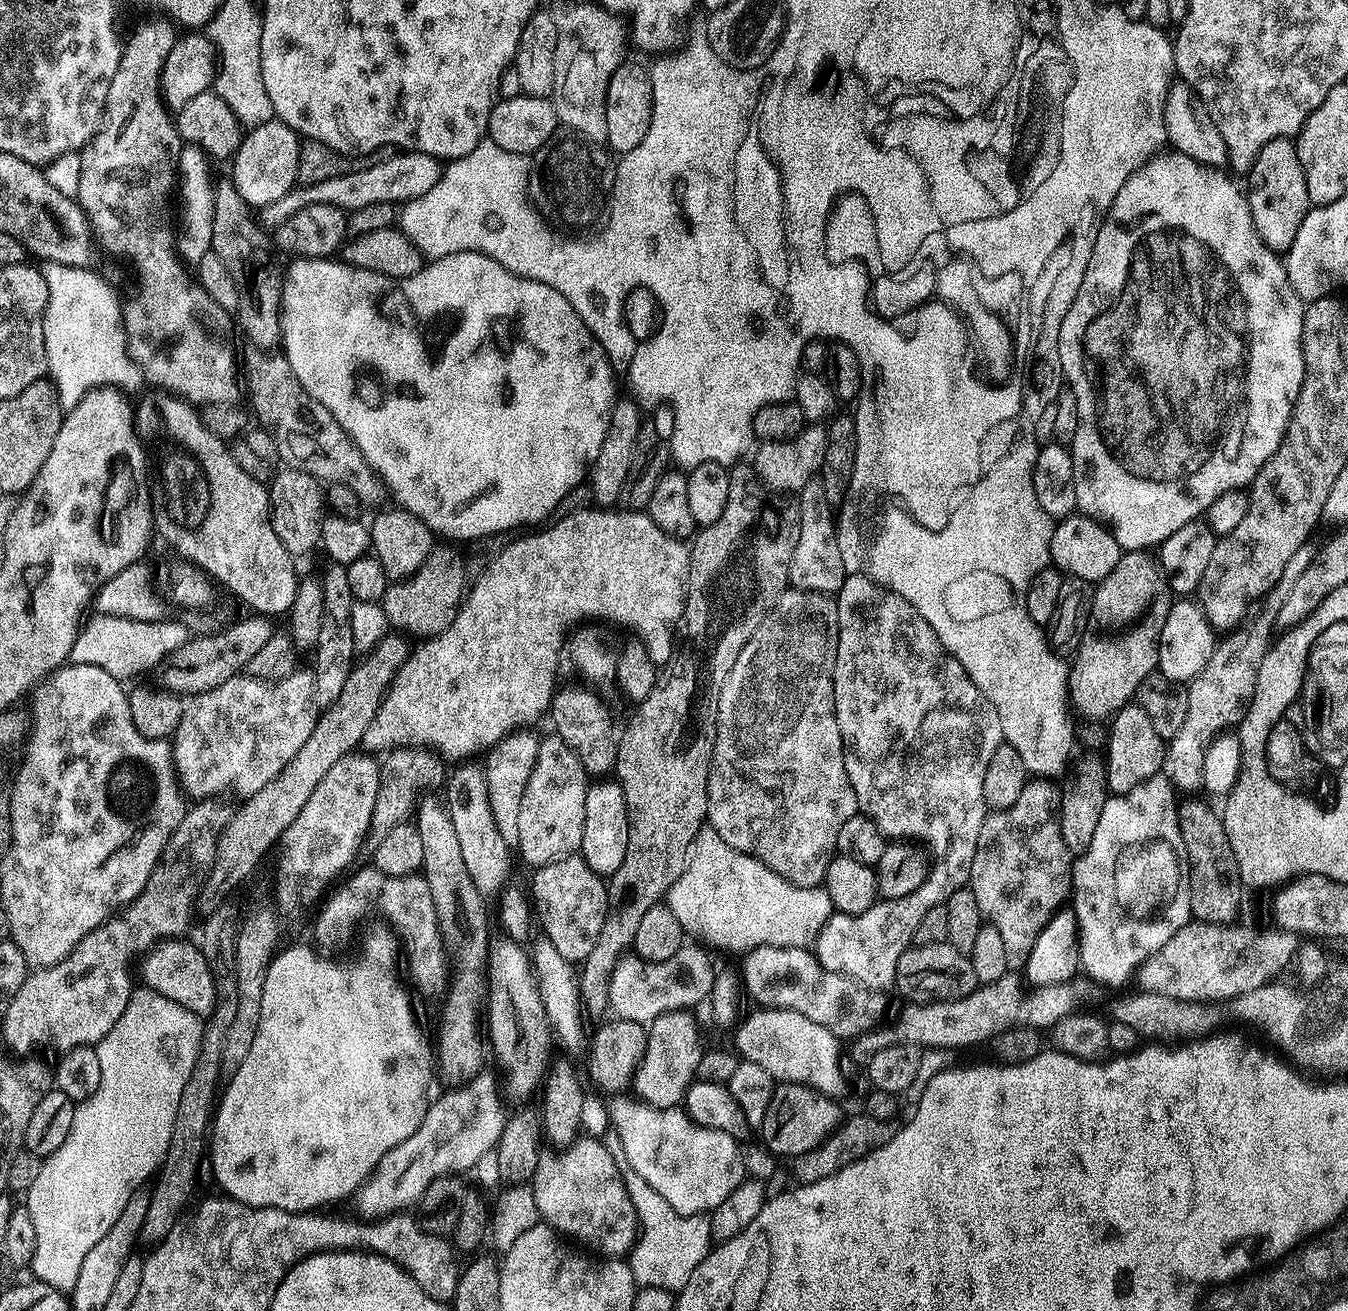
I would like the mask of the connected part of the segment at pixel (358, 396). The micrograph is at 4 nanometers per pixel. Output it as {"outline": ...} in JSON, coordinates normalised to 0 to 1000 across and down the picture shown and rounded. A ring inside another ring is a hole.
{"outline":[[[338,192],[323,196],[315,201],[310,209],[297,214],[264,204],[249,197],[220,197],[217,199],[214,204],[213,202],[208,225],[209,271],[215,276],[215,282],[221,285],[221,291],[245,313],[251,325],[254,325],[266,343],[269,343],[273,355],[284,366],[289,378],[294,381],[292,382],[309,394],[324,410],[332,413],[355,413],[369,406],[380,406],[388,400],[398,400],[407,393],[409,394],[426,371],[434,368],[438,355],[444,349],[444,343],[447,343],[447,333],[453,325],[453,316],[458,300],[456,291],[451,290],[455,289],[455,285],[447,264],[435,253],[435,246],[429,243],[429,236],[426,236],[411,218],[378,209],[375,203],[369,203],[366,197],[361,197],[357,192]]]}

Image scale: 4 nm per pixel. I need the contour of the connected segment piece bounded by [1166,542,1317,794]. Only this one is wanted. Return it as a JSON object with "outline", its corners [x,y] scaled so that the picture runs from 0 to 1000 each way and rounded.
{"outline":[[[970,413],[960,420],[957,429],[954,429],[954,435],[951,435],[951,441],[948,441],[947,446],[937,455],[931,466],[922,475],[913,480],[909,484],[911,486],[908,489],[906,487],[901,492],[894,510],[881,523],[880,551],[877,551],[877,557],[874,557],[872,562],[865,568],[865,589],[870,601],[876,605],[887,606],[891,603],[894,571],[909,557],[916,556],[925,545],[927,535],[930,532],[935,506],[944,490],[944,482],[947,481],[948,465],[951,465],[951,459],[954,459],[960,444],[963,444],[966,435],[972,432],[976,423],[977,419],[973,418],[973,414]]]}

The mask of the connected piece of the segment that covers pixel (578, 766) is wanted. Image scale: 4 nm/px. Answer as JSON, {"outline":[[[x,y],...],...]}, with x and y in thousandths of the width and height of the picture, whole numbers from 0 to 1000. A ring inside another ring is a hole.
{"outline":[[[407,560],[401,564],[396,586],[393,587],[393,596],[390,596],[390,603],[387,606],[387,615],[384,615],[384,642],[382,645],[386,654],[395,659],[395,663],[430,651],[432,645],[432,630],[435,627],[435,606],[437,597],[438,593],[432,581],[429,581],[426,572],[423,572],[423,569],[420,569],[415,561]]]}

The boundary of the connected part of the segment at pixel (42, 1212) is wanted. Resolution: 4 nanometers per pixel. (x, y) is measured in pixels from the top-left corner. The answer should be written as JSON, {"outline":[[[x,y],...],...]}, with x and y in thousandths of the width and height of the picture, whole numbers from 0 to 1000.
{"outline":[[[101,755],[99,756],[93,770],[91,770],[91,777],[88,777],[88,780],[85,780],[85,786],[82,786],[82,789],[79,789],[79,792],[76,792],[74,796],[70,797],[73,813],[76,813],[76,825],[73,825],[73,831],[70,831],[70,834],[67,834],[67,838],[56,842],[55,856],[52,859],[52,865],[49,865],[49,871],[46,871],[46,874],[43,874],[43,877],[32,883],[28,892],[28,899],[25,899],[25,903],[19,910],[19,915],[21,915],[19,920],[22,923],[22,929],[25,929],[25,939],[28,941],[27,956],[24,957],[22,969],[27,973],[24,974],[29,979],[40,981],[48,987],[53,986],[55,978],[58,978],[58,969],[61,966],[62,961],[64,960],[64,956],[76,944],[76,941],[79,941],[79,938],[82,938],[82,935],[85,935],[88,926],[91,926],[93,917],[96,917],[101,907],[116,896],[119,889],[122,886],[123,877],[126,874],[126,865],[129,859],[129,853],[132,850],[132,838],[135,838],[135,831],[138,829],[138,822],[141,822],[141,816],[144,816],[144,807],[147,807],[151,788],[151,782],[149,776],[138,770],[138,767],[132,767],[132,764],[126,764],[126,761],[116,757]]]}

